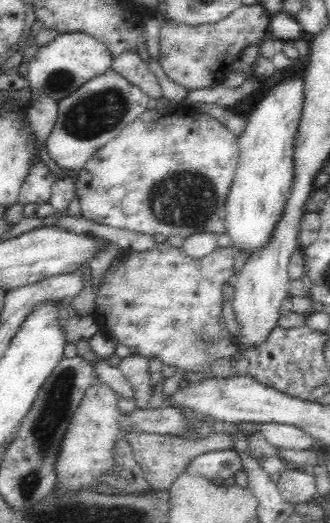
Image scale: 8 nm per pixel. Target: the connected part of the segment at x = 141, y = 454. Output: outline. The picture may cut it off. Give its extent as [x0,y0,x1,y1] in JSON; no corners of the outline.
[124,430,233,490]

